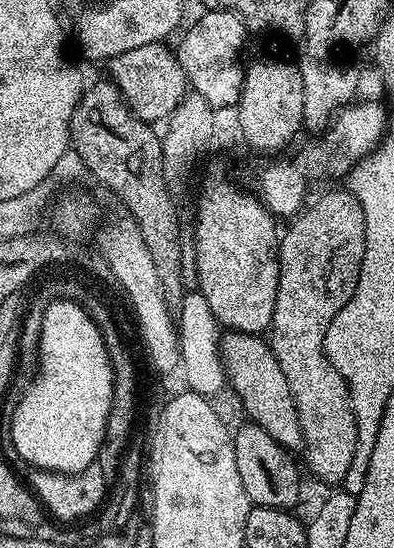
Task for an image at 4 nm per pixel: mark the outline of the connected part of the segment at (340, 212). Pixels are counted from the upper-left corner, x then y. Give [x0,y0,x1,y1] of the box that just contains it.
[268,192,366,486]

